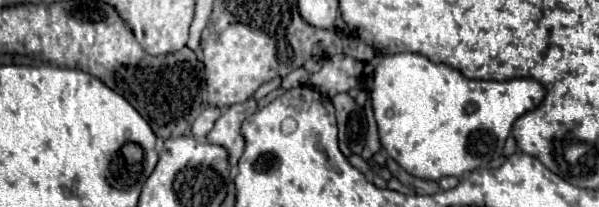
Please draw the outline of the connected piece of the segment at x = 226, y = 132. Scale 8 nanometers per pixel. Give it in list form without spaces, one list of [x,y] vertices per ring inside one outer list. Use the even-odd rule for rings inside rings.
[[[248,100],[244,104],[234,104],[230,106],[214,124],[214,128],[206,134],[210,144],[224,146],[228,150],[228,162],[230,166],[236,166],[242,150],[244,150],[244,138],[240,134],[240,126],[248,116],[248,108],[256,108],[254,100]]]

